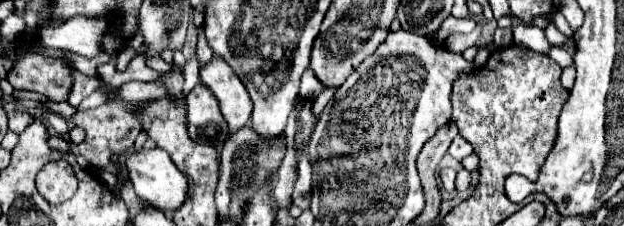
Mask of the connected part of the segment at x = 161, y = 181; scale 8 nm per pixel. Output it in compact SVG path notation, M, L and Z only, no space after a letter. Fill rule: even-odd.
M153 148L153 150L139 150L133 154L127 154L125 164L129 170L131 182L135 186L135 192L145 206L157 206L161 210L177 210L177 206L181 206L187 194L187 178L177 170L177 166L173 164L173 160L165 150Z

